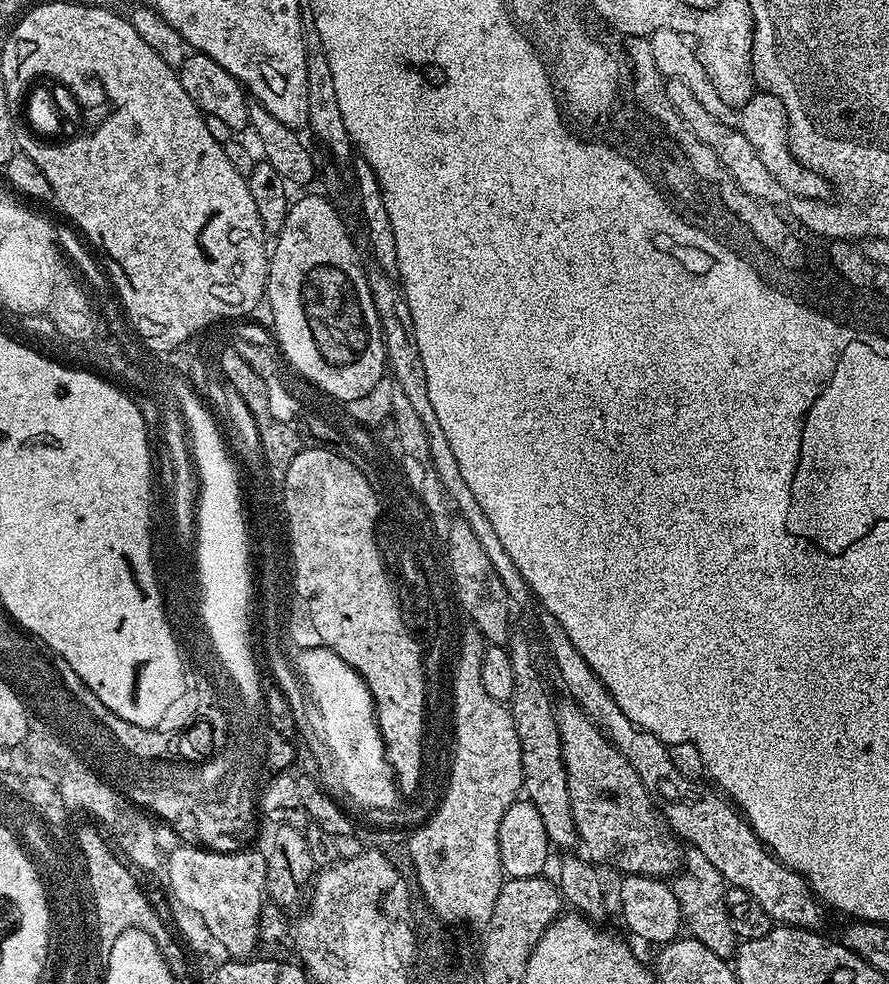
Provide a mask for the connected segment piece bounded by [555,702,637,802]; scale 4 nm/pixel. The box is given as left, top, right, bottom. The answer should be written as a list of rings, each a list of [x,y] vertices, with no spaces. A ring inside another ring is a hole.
[[[557,703],[555,709],[558,734],[562,742],[564,769],[568,775],[570,798],[573,800],[580,796],[591,802],[593,798],[606,794],[606,790],[619,790],[620,787],[628,788],[631,784],[637,783],[636,771],[628,767],[626,758],[622,758],[622,754],[592,723],[592,719],[576,703],[567,703]]]

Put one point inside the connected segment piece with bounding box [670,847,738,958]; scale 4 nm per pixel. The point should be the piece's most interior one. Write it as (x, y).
(699, 888)

